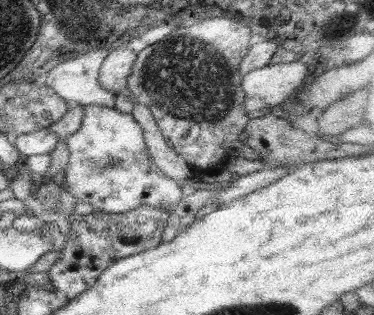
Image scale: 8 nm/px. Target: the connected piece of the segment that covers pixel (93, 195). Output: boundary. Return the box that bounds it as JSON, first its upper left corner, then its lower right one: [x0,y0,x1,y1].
[59,105,183,214]

